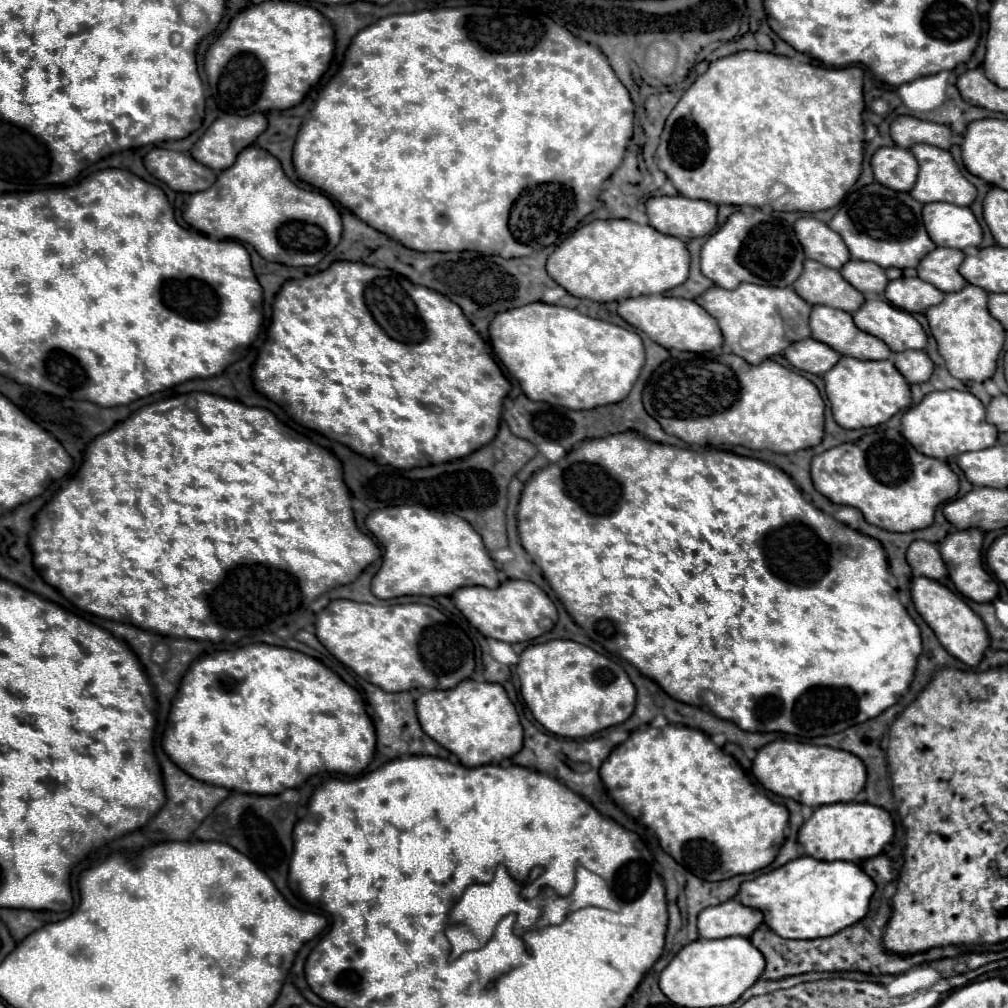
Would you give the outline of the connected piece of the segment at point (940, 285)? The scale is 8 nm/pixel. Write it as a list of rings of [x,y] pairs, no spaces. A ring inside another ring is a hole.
[[[937,247],[917,265],[919,279],[935,285],[943,293],[959,291],[967,285],[967,281],[959,273],[959,265],[963,263],[963,259],[965,255],[959,249]]]

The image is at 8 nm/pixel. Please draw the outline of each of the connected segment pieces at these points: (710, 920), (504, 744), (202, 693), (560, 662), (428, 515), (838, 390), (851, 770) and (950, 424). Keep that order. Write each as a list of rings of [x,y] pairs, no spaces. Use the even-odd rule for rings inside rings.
[[[729,899],[721,905],[703,909],[697,923],[703,939],[723,939],[733,935],[751,937],[751,933],[763,923],[763,913],[759,909],[745,907],[737,899]]]
[[[461,681],[455,689],[425,691],[417,699],[417,717],[423,731],[455,753],[465,767],[493,765],[517,755],[523,747],[523,727],[505,689],[497,683]]]
[[[257,643],[257,645],[247,645],[247,647],[241,647],[235,651],[219,651],[215,655],[201,657],[199,661],[195,661],[195,665],[191,665],[191,669],[185,673],[185,677],[181,681],[181,689],[173,701],[169,725],[167,725],[165,739],[163,739],[163,747],[165,747],[167,755],[175,761],[177,767],[181,767],[185,773],[189,773],[191,777],[195,777],[203,783],[219,785],[219,787],[225,787],[229,791],[241,791],[241,793],[279,795],[285,789],[303,785],[309,777],[313,777],[317,773],[359,775],[369,765],[369,761],[375,753],[375,727],[373,727],[373,723],[365,711],[365,703],[363,703],[363,697],[359,695],[359,691],[353,689],[351,685],[347,685],[337,673],[327,669],[321,661],[317,661],[305,653],[293,651],[293,649]],[[183,741],[187,741],[187,753],[191,753],[191,757],[183,757]]]
[[[569,639],[529,645],[517,665],[521,695],[533,717],[553,735],[581,739],[619,725],[635,709],[635,687],[625,669],[591,647]]]
[[[399,505],[399,507],[373,511],[365,519],[365,525],[383,545],[383,565],[371,583],[371,591],[379,599],[393,599],[401,595],[437,597],[437,595],[453,595],[455,589],[461,589],[467,585],[483,585],[489,589],[495,589],[501,585],[497,575],[497,565],[491,559],[489,551],[485,549],[481,535],[465,519],[453,513],[439,513],[419,505]]]
[[[841,357],[835,369],[823,375],[823,381],[825,393],[829,401],[833,401],[833,417],[845,429],[861,429],[887,423],[895,413],[911,405],[909,383],[889,359],[861,361],[855,357]]]
[[[778,739],[761,747],[753,761],[753,773],[765,789],[781,797],[791,797],[809,807],[849,803],[857,797],[859,791],[863,791],[867,783],[867,767],[857,755],[843,749],[791,739]]]
[[[933,391],[929,393],[919,405],[907,409],[901,417],[903,423],[903,437],[915,445],[923,455],[935,459],[949,459],[957,457],[965,451],[979,451],[987,449],[997,443],[997,429],[995,425],[985,421],[985,407],[983,403],[967,393],[967,391]]]

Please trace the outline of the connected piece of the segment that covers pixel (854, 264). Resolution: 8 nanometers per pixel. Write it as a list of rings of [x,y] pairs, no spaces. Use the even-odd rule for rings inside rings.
[[[851,259],[847,261],[847,265],[843,265],[841,275],[861,293],[877,293],[881,295],[889,283],[885,271],[869,261],[857,261]]]

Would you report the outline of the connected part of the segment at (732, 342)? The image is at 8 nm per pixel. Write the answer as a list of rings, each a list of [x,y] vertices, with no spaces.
[[[743,283],[737,289],[721,289],[721,287],[711,287],[703,297],[699,297],[699,303],[707,313],[711,313],[721,331],[725,345],[739,357],[743,357],[751,365],[759,365],[761,361],[783,353],[787,345],[807,339],[811,335],[809,331],[809,315],[811,315],[811,305],[803,301],[793,287],[779,289],[779,287],[761,287],[761,285],[751,285]]]

